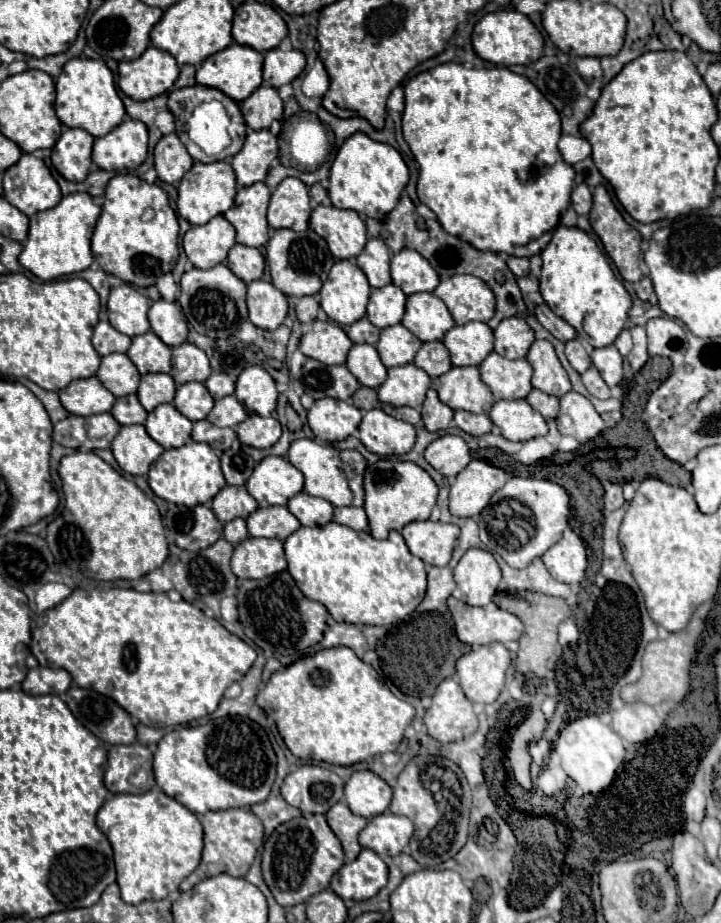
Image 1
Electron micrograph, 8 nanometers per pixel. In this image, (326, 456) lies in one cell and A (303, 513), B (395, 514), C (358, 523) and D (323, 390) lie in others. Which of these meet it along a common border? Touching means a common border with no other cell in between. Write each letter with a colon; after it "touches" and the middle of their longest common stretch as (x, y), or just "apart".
A: touches (319, 497)
B: touches (363, 485)
C: touches (349, 505)
D: apart

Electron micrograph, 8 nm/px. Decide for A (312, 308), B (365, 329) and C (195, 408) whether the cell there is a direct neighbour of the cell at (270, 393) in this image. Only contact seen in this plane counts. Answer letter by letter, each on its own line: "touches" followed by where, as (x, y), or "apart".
A: apart
B: apart
C: apart

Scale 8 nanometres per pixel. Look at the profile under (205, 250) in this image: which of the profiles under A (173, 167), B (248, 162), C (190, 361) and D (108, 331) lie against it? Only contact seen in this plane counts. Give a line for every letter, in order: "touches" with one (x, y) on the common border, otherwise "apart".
A: apart
B: apart
C: apart
D: apart

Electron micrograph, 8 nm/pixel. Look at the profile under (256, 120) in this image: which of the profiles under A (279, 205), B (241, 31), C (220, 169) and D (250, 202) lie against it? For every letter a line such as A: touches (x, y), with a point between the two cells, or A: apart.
A: apart
B: apart
C: apart
D: apart

